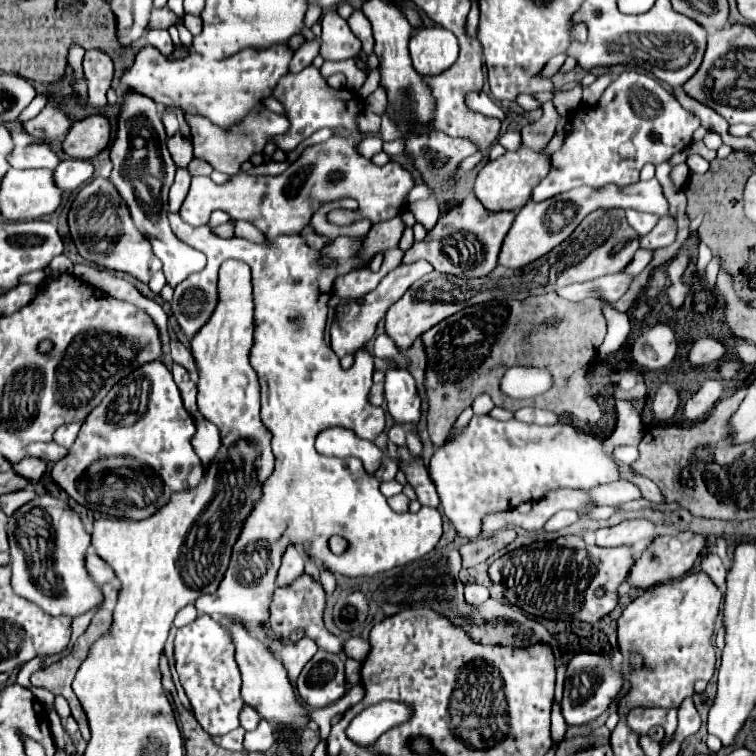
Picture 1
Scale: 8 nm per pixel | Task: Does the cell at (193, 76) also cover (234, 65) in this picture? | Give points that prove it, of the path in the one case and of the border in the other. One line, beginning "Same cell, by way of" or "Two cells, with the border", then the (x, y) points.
Same cell, by way of (208, 78)

